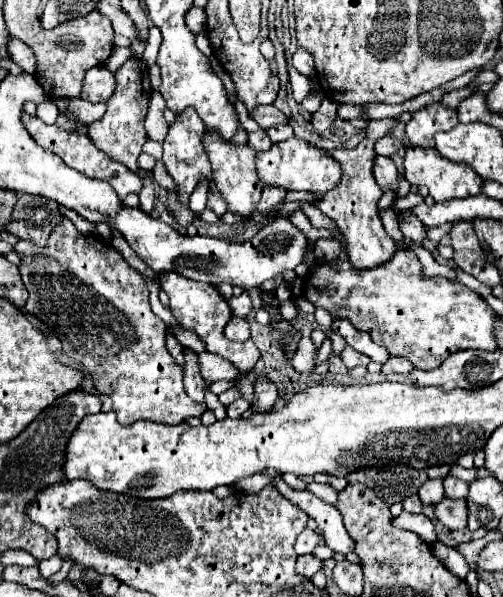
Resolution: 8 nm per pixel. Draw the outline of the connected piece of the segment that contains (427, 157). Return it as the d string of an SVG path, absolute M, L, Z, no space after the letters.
M408 146L406 158L404 158L404 168L406 168L406 172L404 172L406 180L414 186L426 186L430 190L430 196L434 198L434 202L476 196L482 192L484 180L480 180L480 176L476 176L476 172L472 172L472 168L468 168L466 164L456 164L456 162L440 156L440 152L434 148L424 150L424 148L416 148L416 146Z

